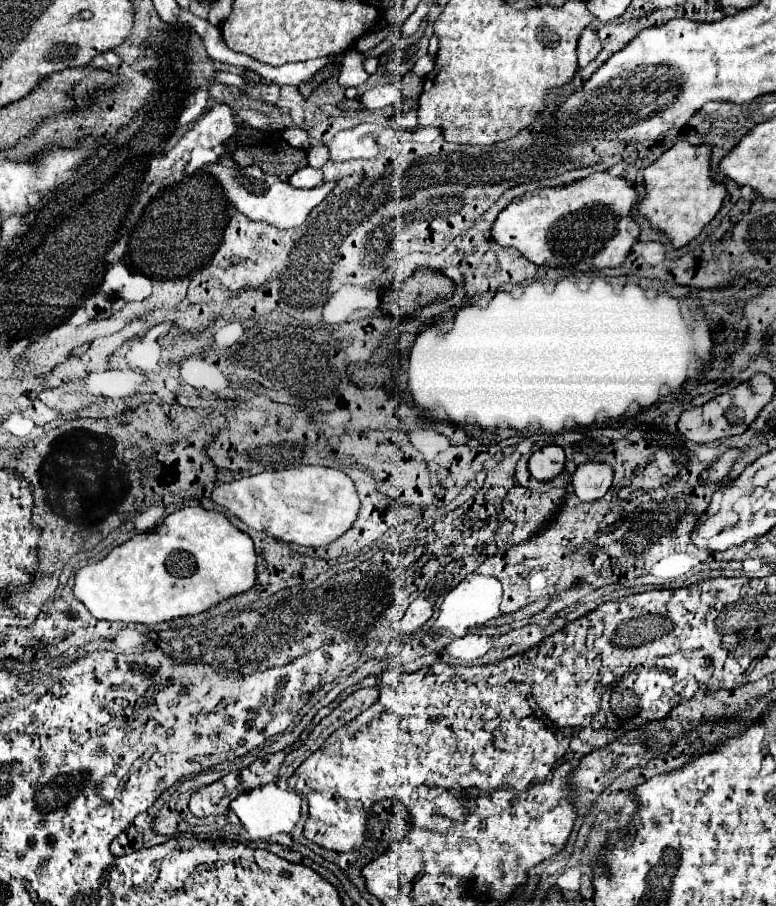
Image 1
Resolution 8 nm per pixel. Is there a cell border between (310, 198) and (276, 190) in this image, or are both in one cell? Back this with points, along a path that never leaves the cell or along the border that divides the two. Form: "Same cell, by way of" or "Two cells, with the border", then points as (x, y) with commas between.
Same cell, by way of (292, 198)

